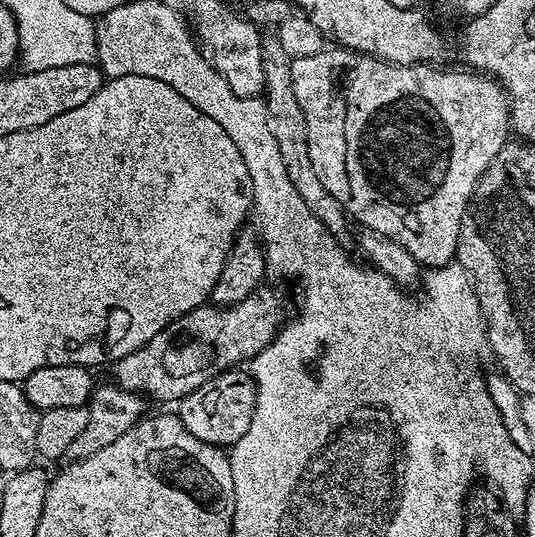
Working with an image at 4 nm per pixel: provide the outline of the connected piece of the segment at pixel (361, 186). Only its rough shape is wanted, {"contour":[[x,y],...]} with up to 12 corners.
{"contour":[[291,62],[313,172],[423,267],[512,132],[498,81]]}

